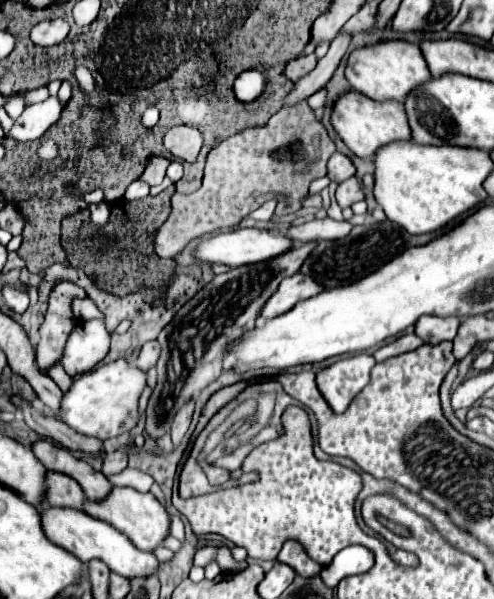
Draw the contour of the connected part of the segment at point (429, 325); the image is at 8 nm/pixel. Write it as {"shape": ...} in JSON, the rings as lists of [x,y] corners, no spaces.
{"shape":[[[422,315],[414,331],[418,337],[424,339],[424,343],[440,343],[440,341],[452,341],[462,325],[460,317],[436,317],[436,315]]]}

